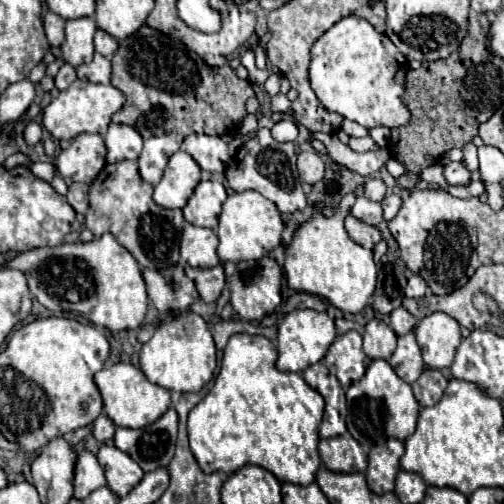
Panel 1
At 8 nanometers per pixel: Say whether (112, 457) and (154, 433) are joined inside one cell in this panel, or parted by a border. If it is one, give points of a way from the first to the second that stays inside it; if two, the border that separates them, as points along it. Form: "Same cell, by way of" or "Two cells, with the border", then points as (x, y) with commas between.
Two cells, with the border (111, 443), (119, 448), (119, 450), (125, 452), (125, 454), (129, 454), (143, 469), (144, 473)

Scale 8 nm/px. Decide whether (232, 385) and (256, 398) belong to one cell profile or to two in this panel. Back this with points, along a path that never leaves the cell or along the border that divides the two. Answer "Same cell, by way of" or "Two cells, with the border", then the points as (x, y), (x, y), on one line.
Same cell, by way of (242, 385)

